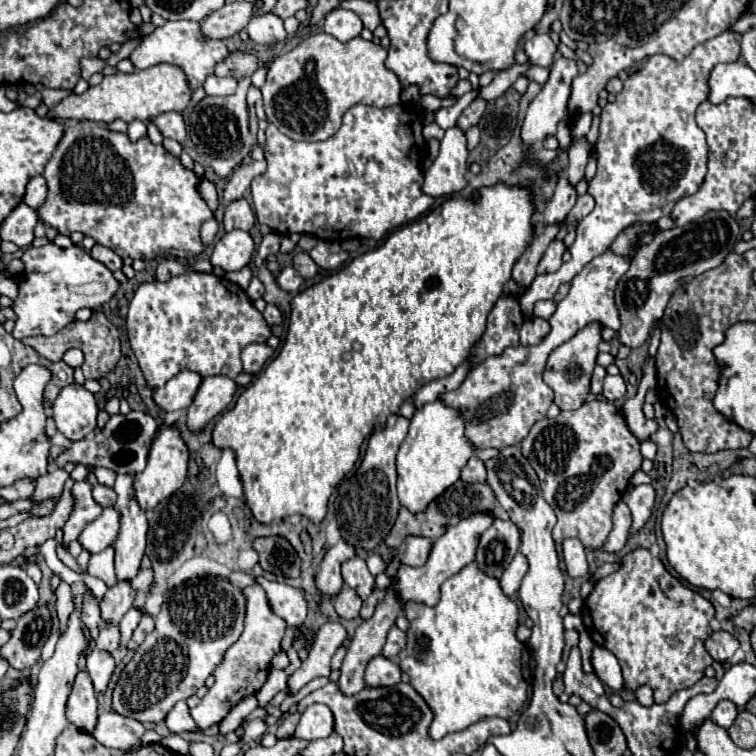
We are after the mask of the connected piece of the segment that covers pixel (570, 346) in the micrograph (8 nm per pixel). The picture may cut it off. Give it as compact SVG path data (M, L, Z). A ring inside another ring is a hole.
M597 321L587 323L569 341L565 341L563 345L559 345L557 349L551 351L547 365L545 365L543 379L555 391L555 403L559 405L559 409L577 409L579 405L583 405L585 397L589 395L589 379L591 379L595 359L599 353L601 329L603 329L603 325Z

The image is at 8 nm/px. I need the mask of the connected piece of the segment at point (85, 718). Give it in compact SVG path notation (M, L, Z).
M79 669L67 701L67 719L77 729L89 733L95 727L95 717L97 717L97 697L89 675L83 669Z

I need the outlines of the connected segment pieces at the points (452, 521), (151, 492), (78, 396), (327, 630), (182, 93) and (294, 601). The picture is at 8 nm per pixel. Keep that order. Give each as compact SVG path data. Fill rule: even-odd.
M459 479L455 485L451 485L451 487L443 493L443 497L439 495L439 497L427 507L427 515L425 515L425 513L411 515L407 509L401 509L401 511L399 511L399 517L397 517L397 521L395 521L395 525L393 525L391 533L389 533L389 537L385 539L385 545L391 547L391 549L397 549L397 547L403 543L403 539L409 537L409 535L423 535L423 537L429 537L429 539L435 541L435 539L439 539L439 537L447 531L449 525L457 525L459 521L471 517L473 513L493 515L493 511L495 511L495 501L497 501L497 499L495 499L495 493L493 493L493 489L489 487L487 481L485 481L485 483L467 483L467 485L465 485L465 481Z
M163 425L151 443L149 461L147 461L145 471L135 475L135 495L137 495L139 505L143 505L145 511L153 509L161 499L169 497L185 483L187 473L189 473L189 449L187 449L187 445L181 439L181 433L175 425Z
M71 383L61 389L53 401L53 419L57 429L71 441L87 437L97 427L97 401L83 385Z
M325 623L317 631L317 639L309 651L309 657L301 663L301 669L295 671L287 681L287 687L291 689L291 693L299 691L311 679L329 677L329 673L331 673L329 661L331 661L333 653L345 643L347 643L345 627L341 623Z
M155 65L149 69L133 71L129 75L115 73L111 77L103 77L103 81L95 87L89 87L81 95L69 95L65 97L53 111L49 111L49 117L57 119L89 119L95 123L111 123L115 119L123 119L125 123L131 123L135 119L149 121L165 111L177 111L181 113L187 103L191 101L191 87L187 83L187 77L181 67L177 65Z
M257 577L257 583L265 589L271 611L277 617L285 619L287 627L303 625L303 621L307 617L307 599L305 599L303 589L291 587L285 583L273 583L263 577Z

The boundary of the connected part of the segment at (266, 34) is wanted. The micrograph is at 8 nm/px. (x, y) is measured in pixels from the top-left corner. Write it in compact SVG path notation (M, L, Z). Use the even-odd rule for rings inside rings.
M267 11L263 15L255 15L247 25L247 33L249 33L251 41L261 43L261 45L273 45L277 41L287 39L283 19L279 15L275 15L273 11Z

